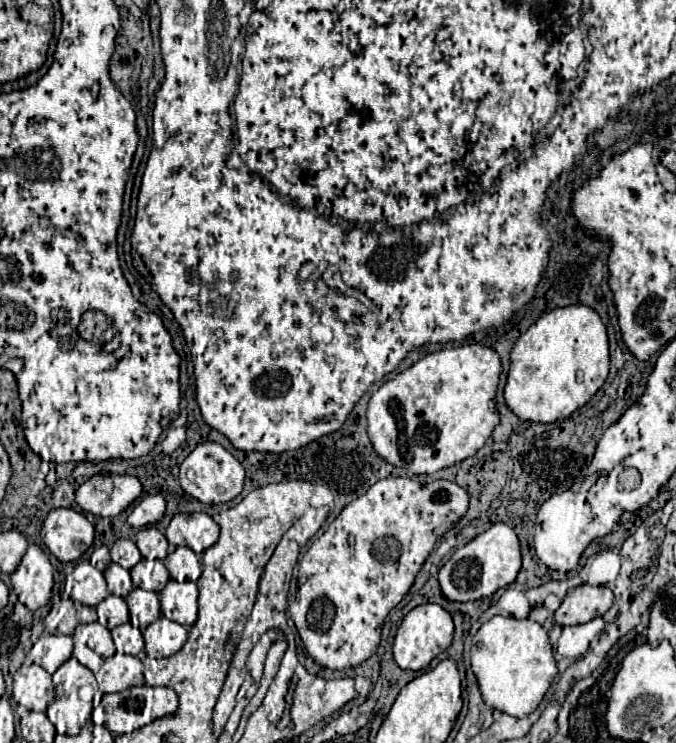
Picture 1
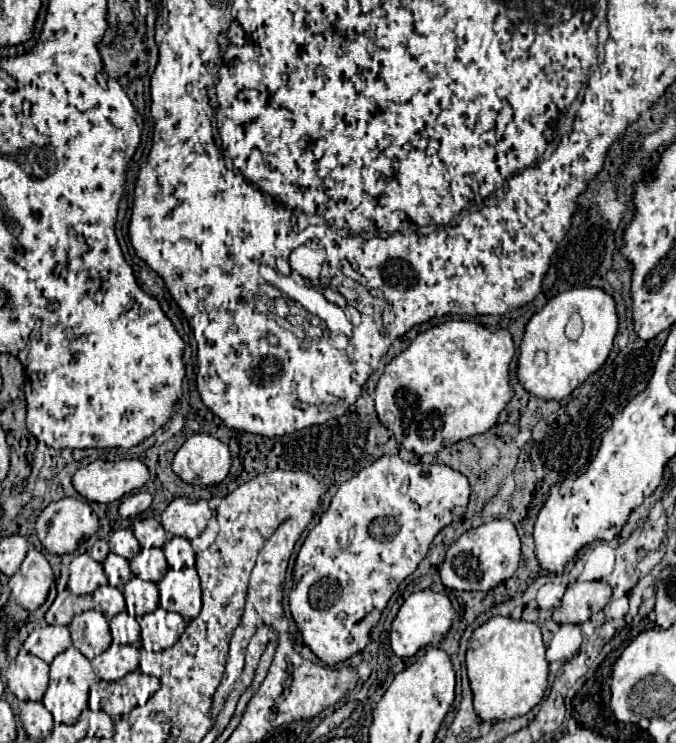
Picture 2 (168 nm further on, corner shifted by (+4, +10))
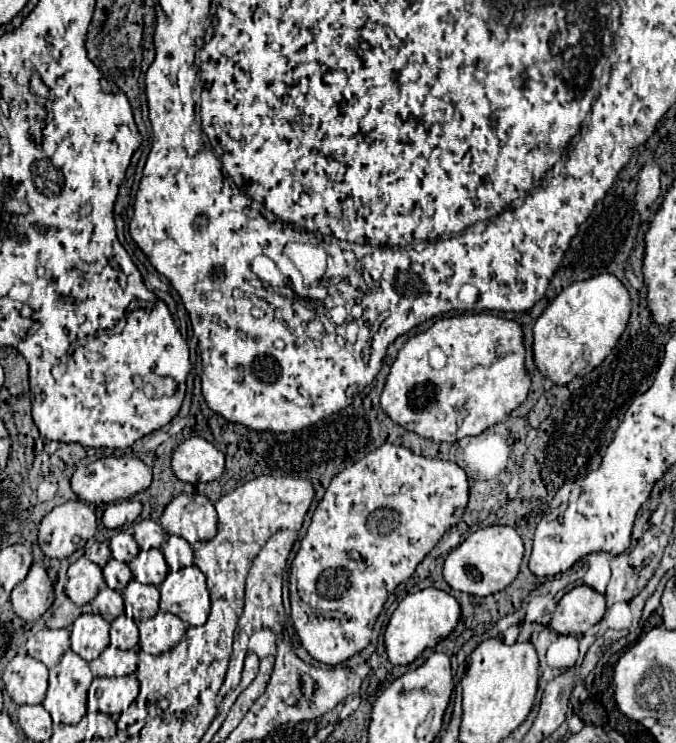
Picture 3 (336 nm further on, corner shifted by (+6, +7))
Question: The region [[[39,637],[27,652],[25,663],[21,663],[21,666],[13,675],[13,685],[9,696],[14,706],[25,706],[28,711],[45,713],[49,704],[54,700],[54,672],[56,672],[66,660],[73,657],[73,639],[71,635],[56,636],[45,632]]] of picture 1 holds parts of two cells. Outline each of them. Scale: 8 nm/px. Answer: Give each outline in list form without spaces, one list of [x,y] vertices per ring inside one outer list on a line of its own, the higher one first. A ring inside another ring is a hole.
[[[42,633],[38,640],[27,652],[27,661],[37,664],[54,675],[66,660],[73,657],[73,639],[70,635],[56,636],[54,634]]]
[[[21,663],[13,675],[10,700],[14,706],[25,706],[28,711],[46,712],[54,700],[53,675],[37,664]]]

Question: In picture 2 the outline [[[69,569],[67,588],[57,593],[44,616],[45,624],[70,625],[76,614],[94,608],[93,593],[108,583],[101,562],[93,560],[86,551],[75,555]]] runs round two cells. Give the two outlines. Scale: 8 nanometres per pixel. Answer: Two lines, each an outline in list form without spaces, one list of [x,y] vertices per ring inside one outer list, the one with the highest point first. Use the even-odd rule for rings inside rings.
[[[81,551],[70,562],[70,580],[67,588],[76,596],[93,595],[99,586],[108,583],[101,562],[93,560],[88,552]]]
[[[69,588],[57,593],[57,597],[47,610],[44,618],[45,624],[51,625],[70,625],[76,614],[94,608],[93,595],[76,596],[70,592]]]

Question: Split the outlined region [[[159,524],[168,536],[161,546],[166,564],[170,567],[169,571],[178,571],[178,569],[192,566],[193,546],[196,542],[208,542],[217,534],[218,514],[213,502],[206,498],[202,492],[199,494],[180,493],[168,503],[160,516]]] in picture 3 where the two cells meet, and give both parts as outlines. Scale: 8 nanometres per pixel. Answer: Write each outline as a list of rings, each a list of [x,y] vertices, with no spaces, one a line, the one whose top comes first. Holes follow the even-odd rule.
[[[202,492],[197,493],[180,493],[176,495],[160,516],[159,524],[166,531],[167,536],[183,537],[191,546],[196,542],[208,542],[214,538],[218,529],[218,514],[214,504],[206,498]]]
[[[169,536],[162,544],[161,550],[166,564],[170,567],[169,571],[178,571],[178,569],[190,567],[193,564],[193,546],[183,540],[183,537]]]

